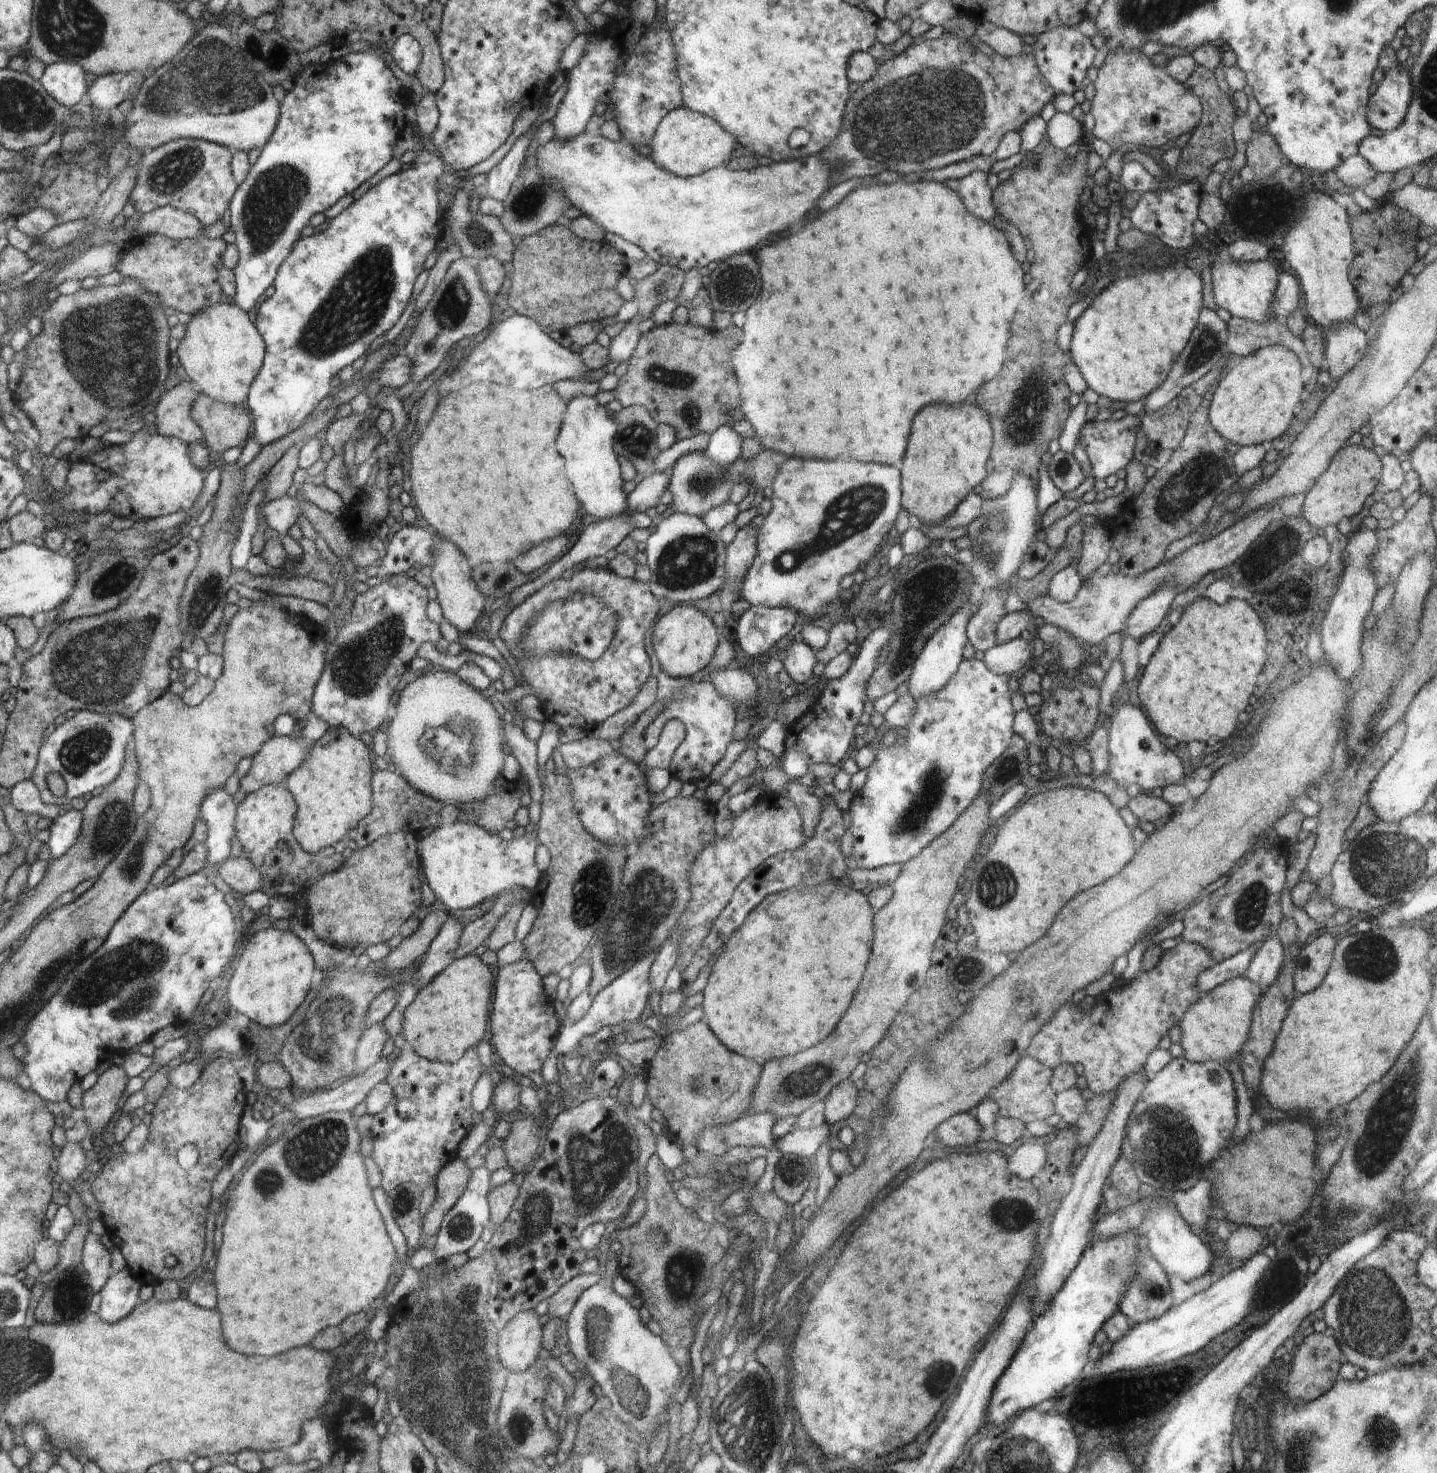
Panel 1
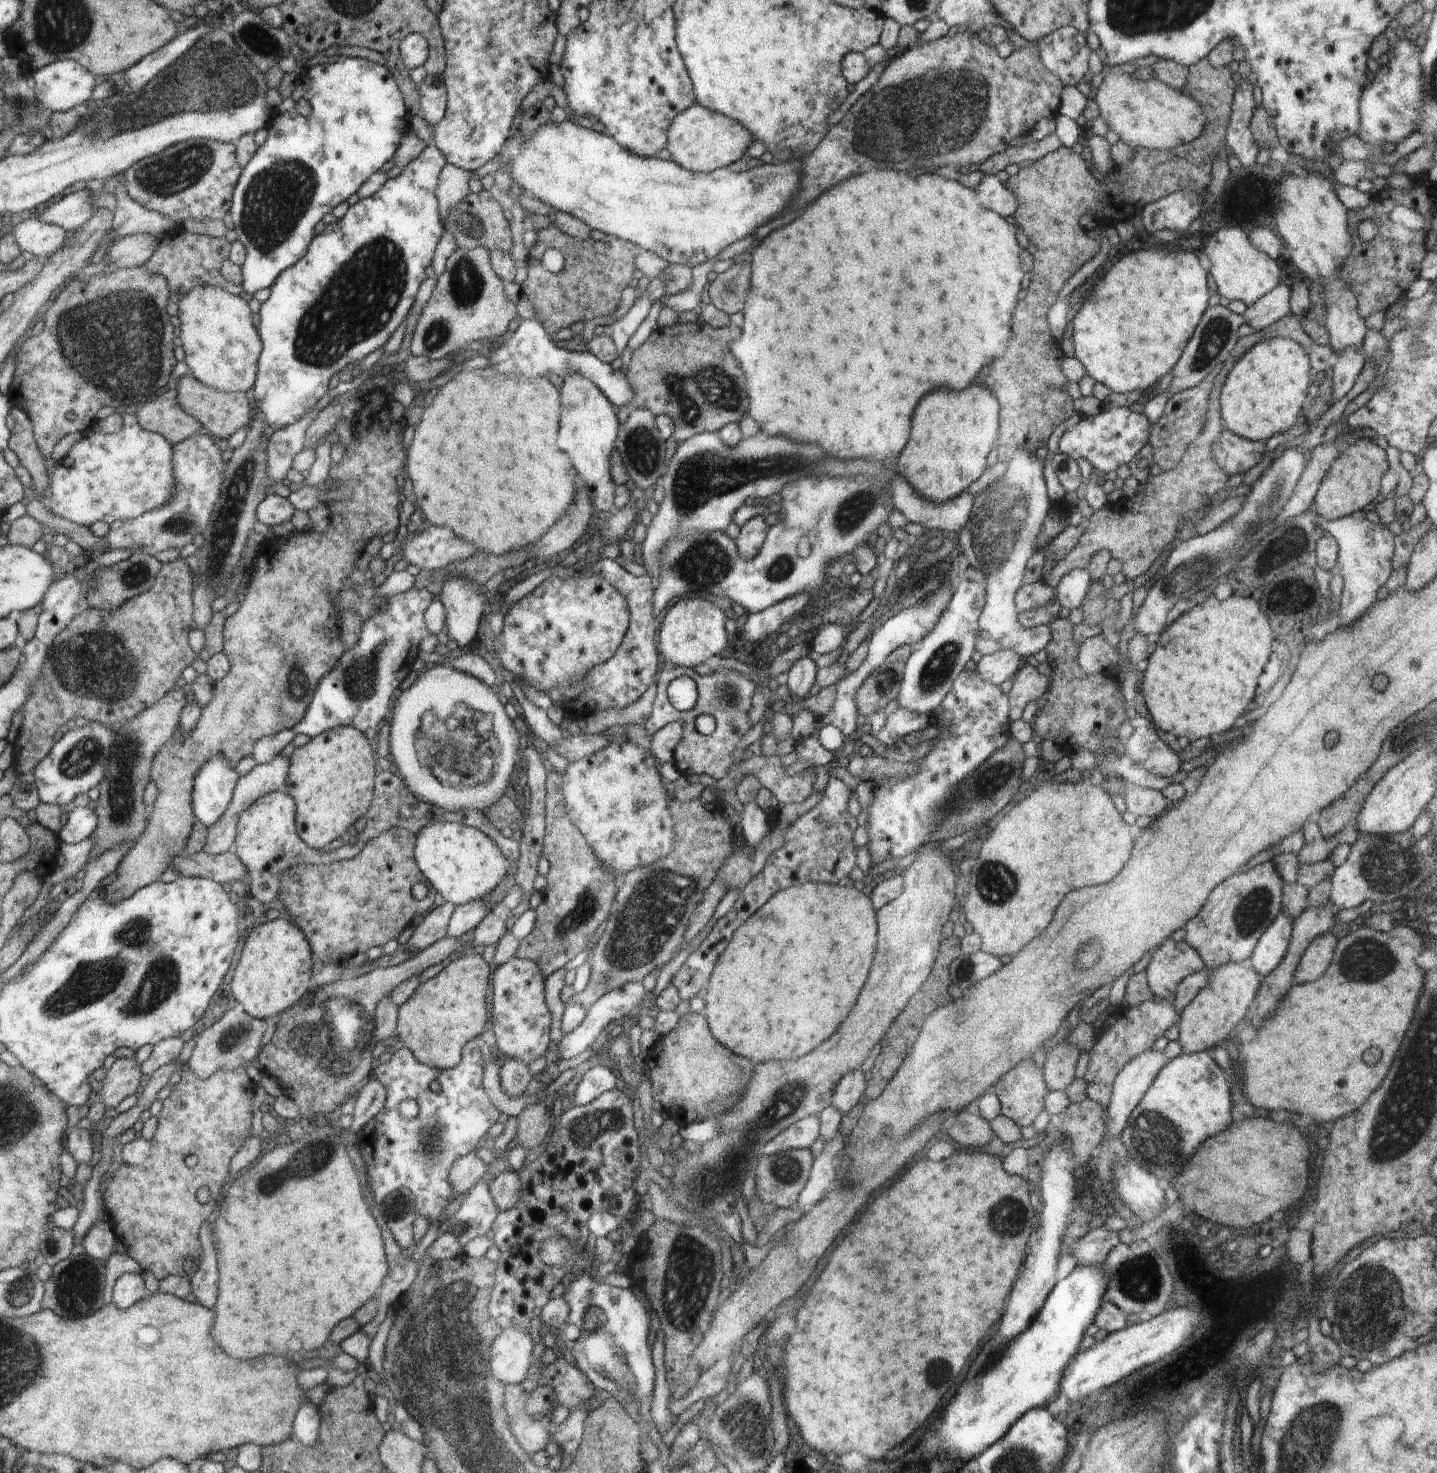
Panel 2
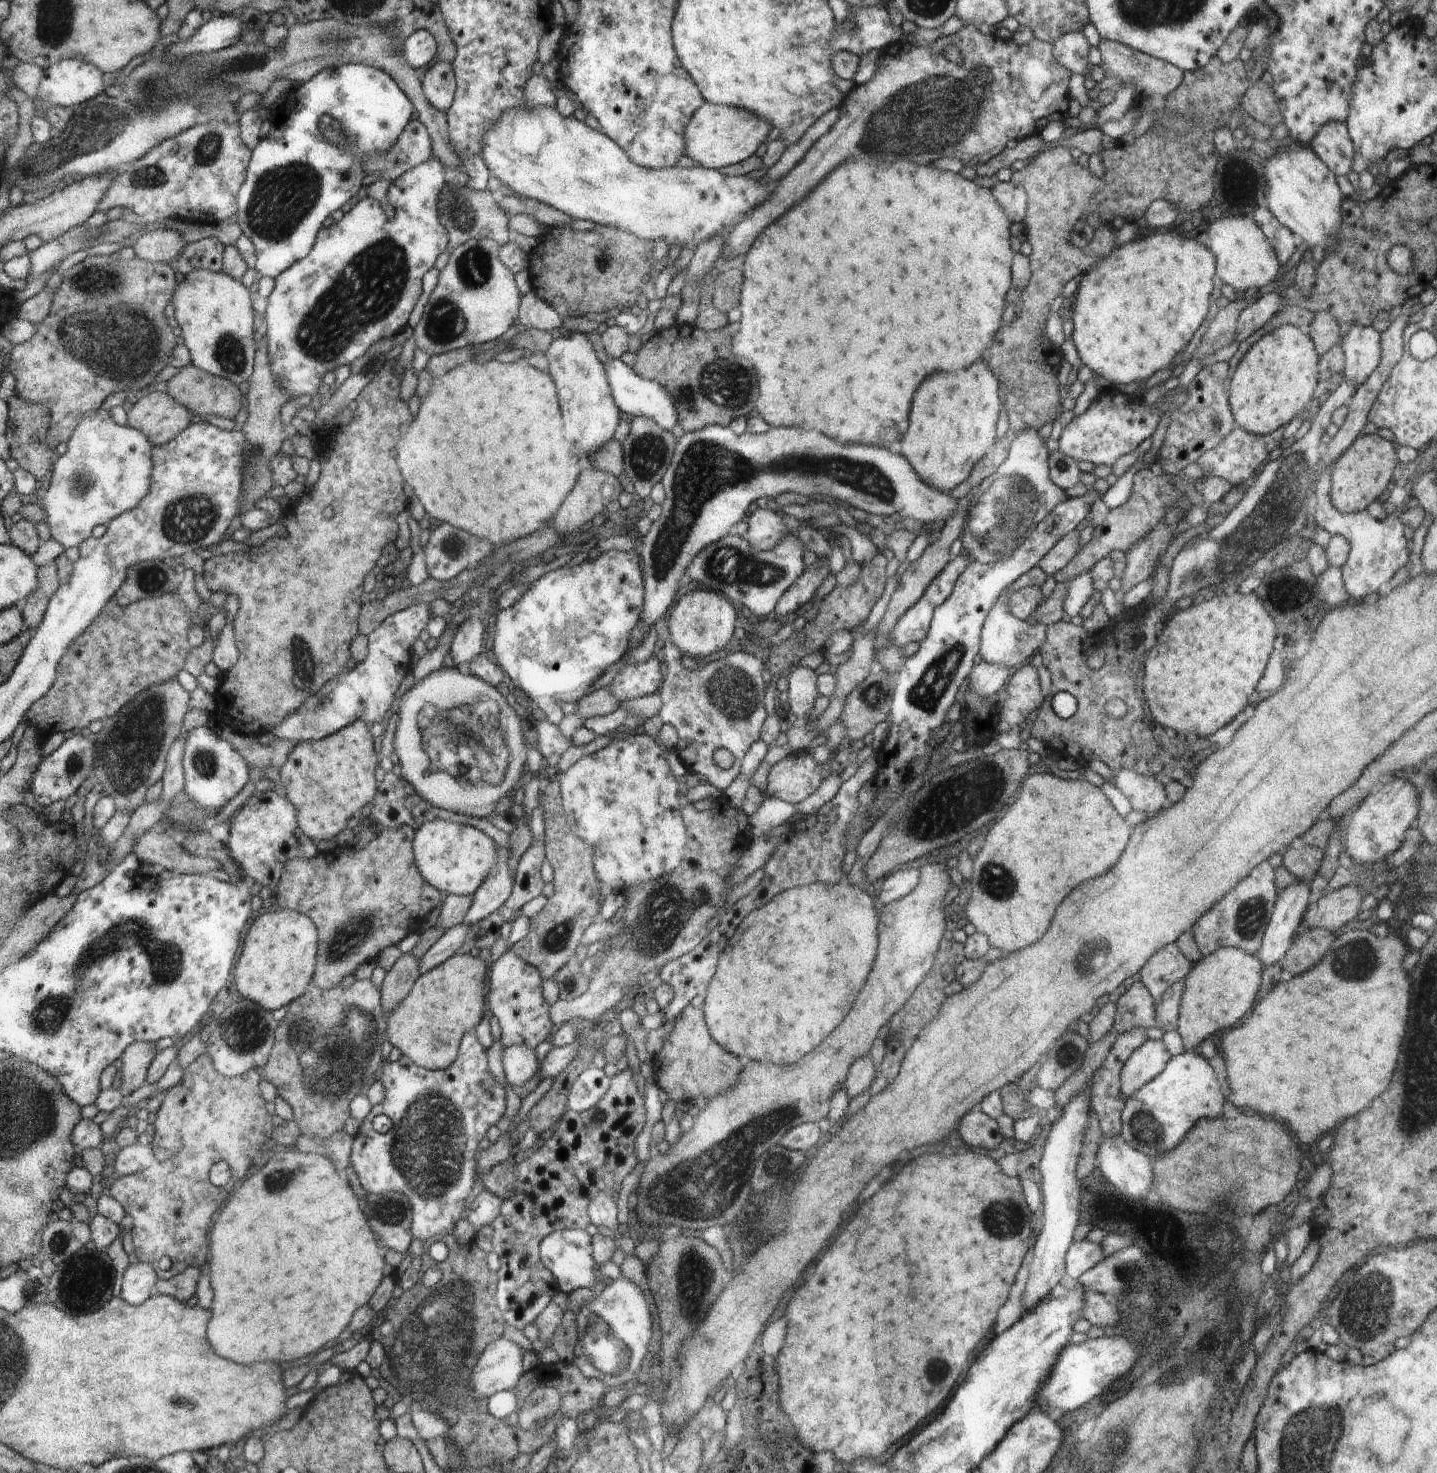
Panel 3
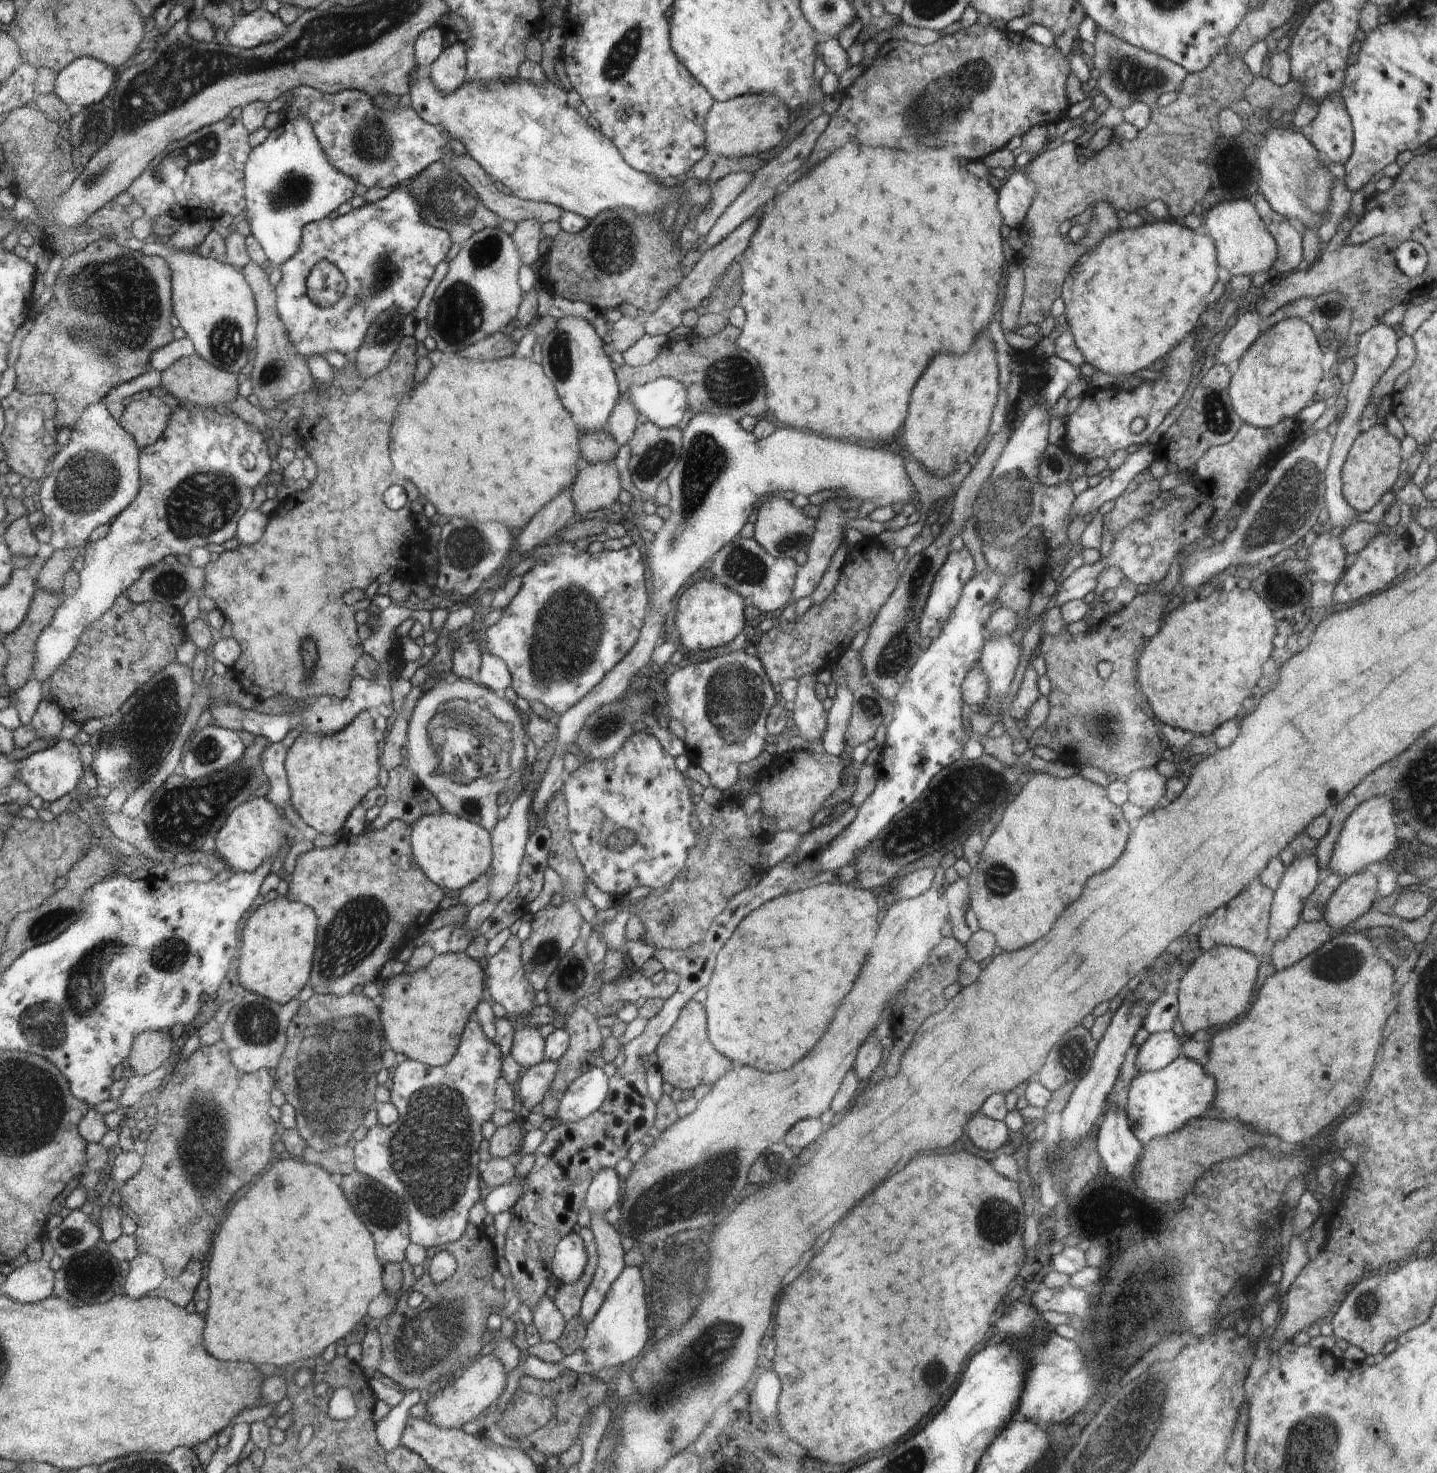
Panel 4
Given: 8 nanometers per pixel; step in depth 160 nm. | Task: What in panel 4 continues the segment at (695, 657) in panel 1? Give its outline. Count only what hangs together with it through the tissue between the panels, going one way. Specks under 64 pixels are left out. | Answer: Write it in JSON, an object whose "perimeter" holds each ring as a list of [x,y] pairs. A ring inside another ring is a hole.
{"perimeter":[[[706,575],[686,588],[677,607],[675,623],[678,635],[682,644],[692,652],[730,644],[744,630],[744,598]]]}

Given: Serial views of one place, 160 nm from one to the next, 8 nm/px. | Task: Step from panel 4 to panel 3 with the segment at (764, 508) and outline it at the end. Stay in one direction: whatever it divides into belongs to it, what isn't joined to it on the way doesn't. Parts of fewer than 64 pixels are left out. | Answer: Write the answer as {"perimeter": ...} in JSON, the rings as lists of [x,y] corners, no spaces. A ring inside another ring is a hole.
{"perimeter":[[[762,508],[752,510],[747,525],[744,539],[756,551],[772,550],[774,546],[781,544],[782,538],[789,532],[780,516]]]}

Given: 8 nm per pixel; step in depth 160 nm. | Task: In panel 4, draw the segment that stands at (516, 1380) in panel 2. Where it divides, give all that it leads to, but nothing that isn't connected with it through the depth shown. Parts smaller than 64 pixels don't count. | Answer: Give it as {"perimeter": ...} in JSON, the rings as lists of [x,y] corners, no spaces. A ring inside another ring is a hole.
{"perimeter":[[[493,1353],[486,1356],[479,1356],[470,1365],[460,1378],[454,1380],[452,1386],[446,1386],[444,1390],[433,1389],[433,1394],[427,1402],[428,1416],[425,1420],[435,1426],[446,1429],[462,1429],[463,1426],[477,1419],[491,1404],[498,1401],[506,1389],[509,1389],[507,1382],[508,1372],[504,1370],[502,1360],[498,1360]]]}

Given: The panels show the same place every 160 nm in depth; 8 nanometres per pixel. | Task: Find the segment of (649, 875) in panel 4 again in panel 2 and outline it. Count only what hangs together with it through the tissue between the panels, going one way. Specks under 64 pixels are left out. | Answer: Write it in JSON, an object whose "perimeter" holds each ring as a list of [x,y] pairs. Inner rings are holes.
{"perimeter":[[[629,740],[621,743],[610,741],[600,752],[571,762],[563,773],[566,812],[569,812],[569,819],[585,835],[599,860],[606,864],[605,868],[614,870],[613,874],[622,878],[630,871],[664,859],[674,848],[675,822],[671,812],[668,812],[666,790],[662,786],[654,757],[650,750]]]}

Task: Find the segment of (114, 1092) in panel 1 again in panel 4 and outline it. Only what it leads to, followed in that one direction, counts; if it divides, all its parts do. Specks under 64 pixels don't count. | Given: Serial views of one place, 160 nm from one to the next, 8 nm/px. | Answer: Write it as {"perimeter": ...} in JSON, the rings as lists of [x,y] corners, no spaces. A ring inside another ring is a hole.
{"perimeter":[[[170,1030],[142,1032],[134,1039],[130,1060],[127,1061],[133,1076],[144,1076],[160,1068],[164,1060],[172,1056],[172,1036]]]}

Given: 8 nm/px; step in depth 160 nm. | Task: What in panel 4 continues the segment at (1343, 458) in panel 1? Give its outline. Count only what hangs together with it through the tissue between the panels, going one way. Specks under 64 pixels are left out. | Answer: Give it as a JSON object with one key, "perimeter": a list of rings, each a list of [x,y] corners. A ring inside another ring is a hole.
{"perimeter":[[[1384,422],[1358,434],[1341,471],[1344,500],[1356,512],[1368,512],[1389,492],[1399,477],[1401,458],[1400,441],[1392,436]]]}

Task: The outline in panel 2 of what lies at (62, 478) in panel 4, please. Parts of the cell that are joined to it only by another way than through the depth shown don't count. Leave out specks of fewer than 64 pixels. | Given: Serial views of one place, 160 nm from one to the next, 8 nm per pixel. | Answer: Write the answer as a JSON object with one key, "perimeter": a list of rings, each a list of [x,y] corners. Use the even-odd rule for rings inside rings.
{"perimeter":[[[133,410],[123,412],[123,426],[119,432],[96,430],[82,432],[84,436],[72,445],[68,454],[53,472],[52,507],[55,515],[80,526],[90,526],[98,520],[112,524],[117,520],[132,520],[153,511],[173,495],[173,445],[160,433],[143,429]]]}

